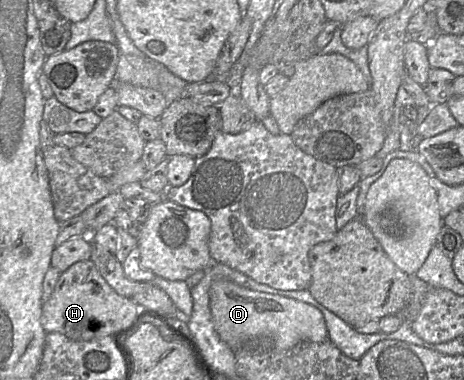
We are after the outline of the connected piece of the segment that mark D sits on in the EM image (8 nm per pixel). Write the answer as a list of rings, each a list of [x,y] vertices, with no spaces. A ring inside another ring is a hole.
[[[225,278],[211,283],[209,306],[216,333],[233,350],[257,339],[269,339],[279,350],[288,350],[303,341],[328,339],[324,316],[316,307],[292,298],[253,291]]]

